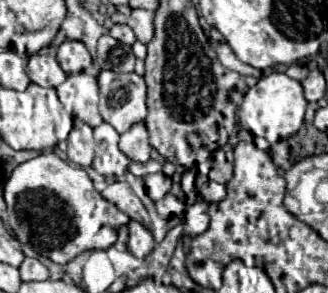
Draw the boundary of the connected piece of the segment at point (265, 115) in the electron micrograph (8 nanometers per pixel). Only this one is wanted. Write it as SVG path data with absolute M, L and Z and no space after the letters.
M271 72L259 78L259 82L247 90L239 106L239 122L243 130L251 132L253 136L263 136L269 144L273 144L275 140L287 140L301 128L305 108L307 100L303 96L301 82L289 78L283 72Z

